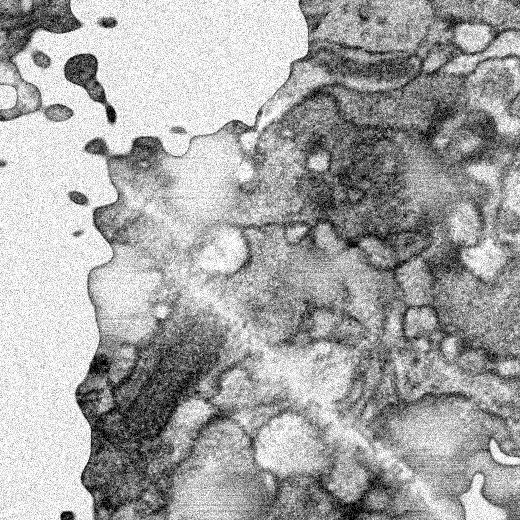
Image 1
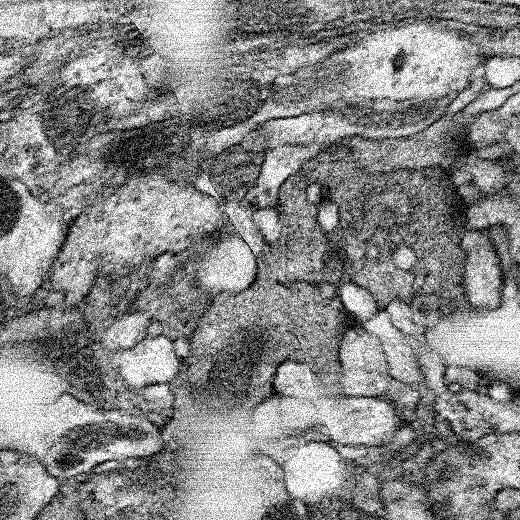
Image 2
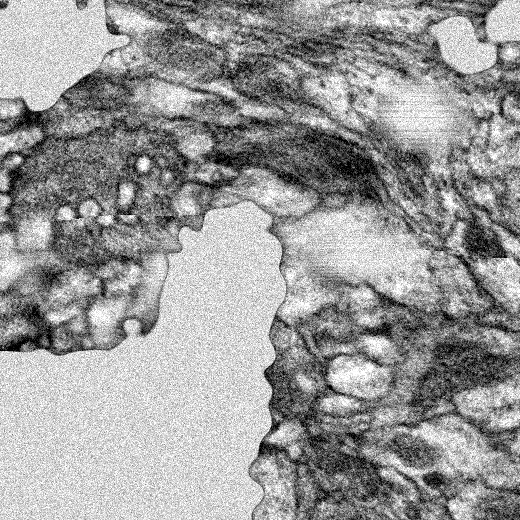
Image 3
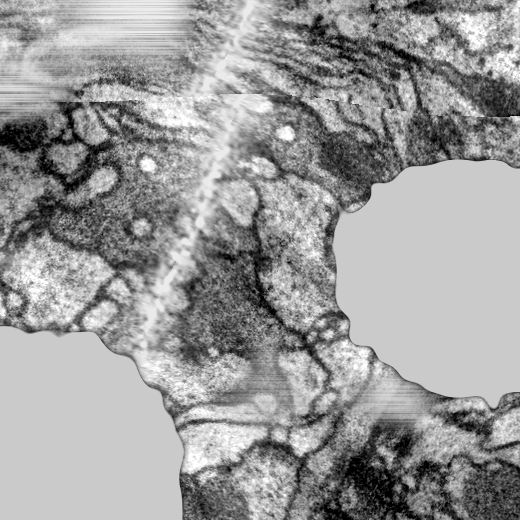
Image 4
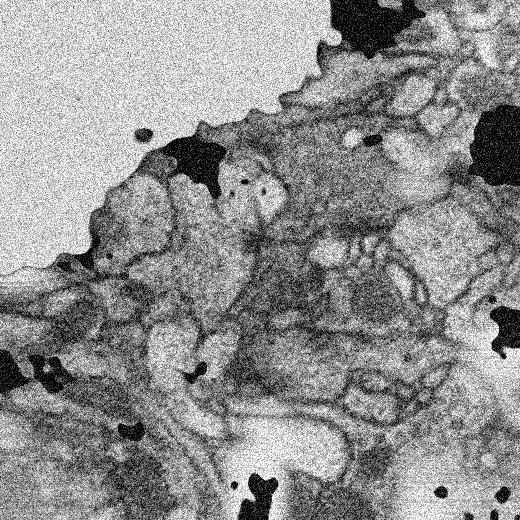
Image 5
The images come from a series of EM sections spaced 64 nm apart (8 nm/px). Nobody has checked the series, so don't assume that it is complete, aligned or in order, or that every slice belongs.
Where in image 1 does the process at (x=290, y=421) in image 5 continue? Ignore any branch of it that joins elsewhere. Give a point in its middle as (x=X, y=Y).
(x=286, y=446)

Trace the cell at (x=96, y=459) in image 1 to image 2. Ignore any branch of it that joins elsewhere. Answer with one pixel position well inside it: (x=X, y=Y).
(x=128, y=497)

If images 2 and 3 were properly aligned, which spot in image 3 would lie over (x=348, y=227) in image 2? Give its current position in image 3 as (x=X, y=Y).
(x=110, y=192)

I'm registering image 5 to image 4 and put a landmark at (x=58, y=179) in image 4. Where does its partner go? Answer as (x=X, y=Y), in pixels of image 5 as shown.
(x=446, y=141)

